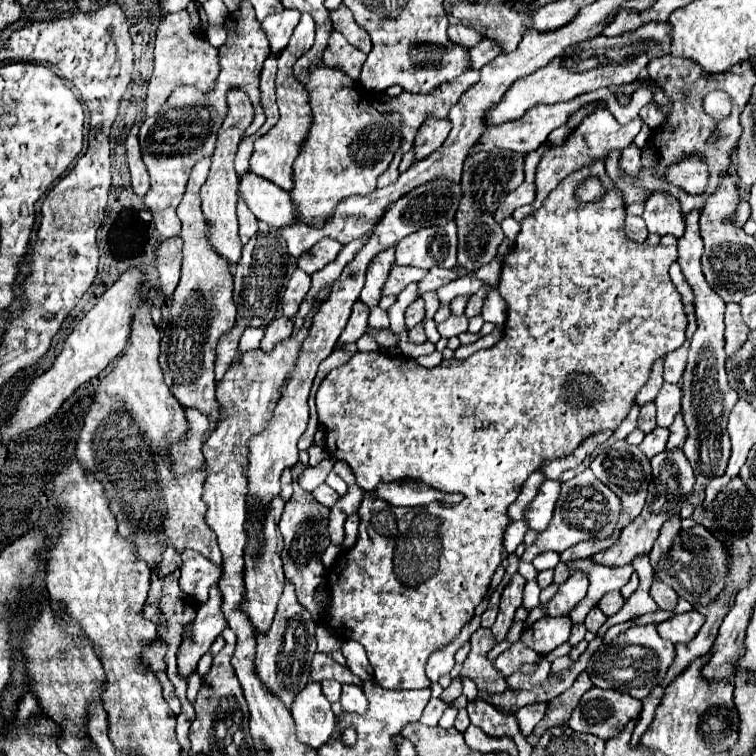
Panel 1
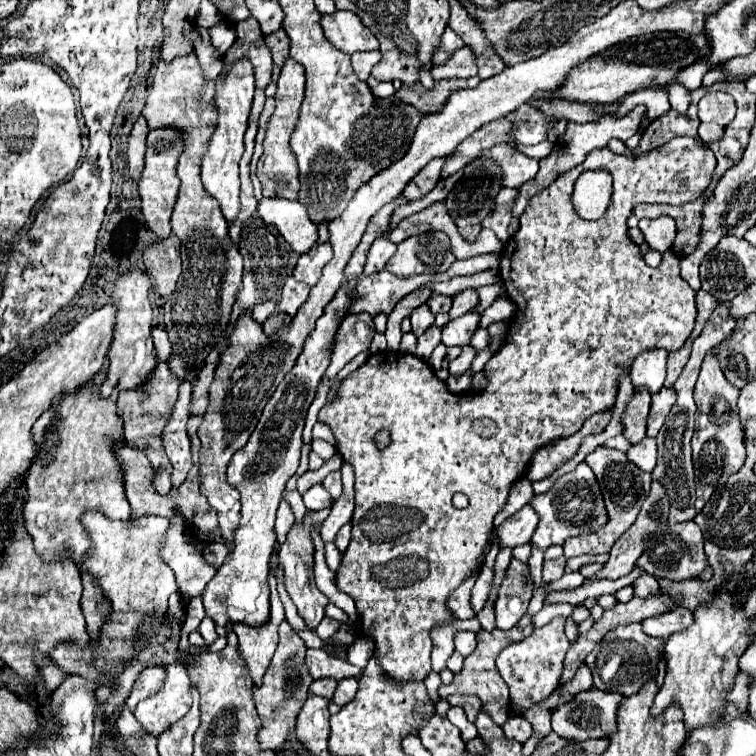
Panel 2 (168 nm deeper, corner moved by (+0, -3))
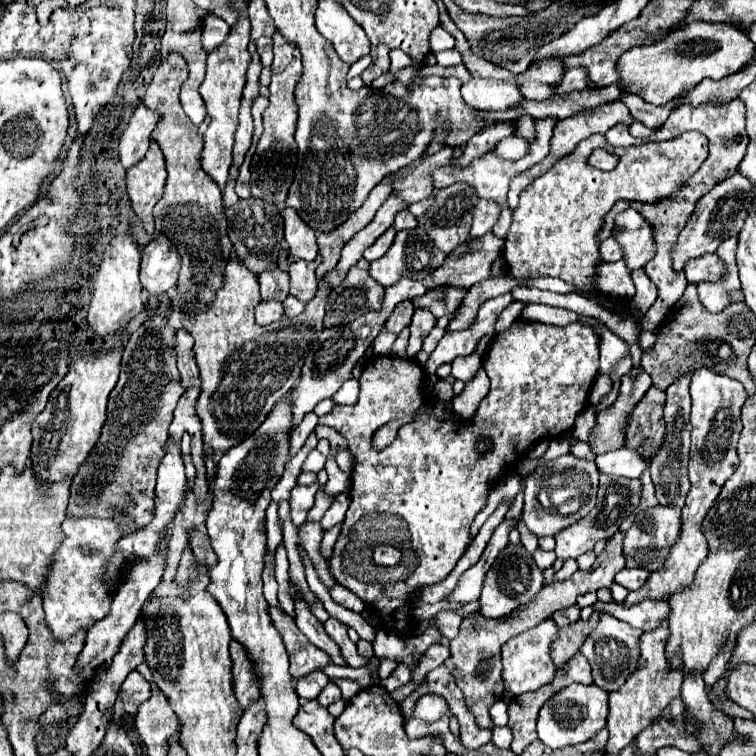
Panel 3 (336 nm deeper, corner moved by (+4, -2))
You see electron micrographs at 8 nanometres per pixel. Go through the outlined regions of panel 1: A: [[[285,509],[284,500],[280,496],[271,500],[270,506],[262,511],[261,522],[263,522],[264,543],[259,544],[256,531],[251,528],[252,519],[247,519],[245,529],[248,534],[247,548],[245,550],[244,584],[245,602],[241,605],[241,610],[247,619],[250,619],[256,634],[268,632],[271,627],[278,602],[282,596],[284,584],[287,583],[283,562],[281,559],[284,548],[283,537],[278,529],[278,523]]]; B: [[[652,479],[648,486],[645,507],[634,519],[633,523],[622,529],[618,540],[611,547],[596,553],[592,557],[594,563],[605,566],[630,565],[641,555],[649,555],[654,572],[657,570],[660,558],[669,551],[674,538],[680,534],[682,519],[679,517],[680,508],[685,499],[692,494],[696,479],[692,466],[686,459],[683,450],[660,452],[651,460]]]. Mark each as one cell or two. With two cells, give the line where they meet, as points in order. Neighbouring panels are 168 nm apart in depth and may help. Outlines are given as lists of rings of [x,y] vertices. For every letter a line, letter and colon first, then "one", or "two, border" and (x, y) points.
A: one
B: two, border (678, 516), (674, 515), (669, 518), (660, 527), (649, 554)

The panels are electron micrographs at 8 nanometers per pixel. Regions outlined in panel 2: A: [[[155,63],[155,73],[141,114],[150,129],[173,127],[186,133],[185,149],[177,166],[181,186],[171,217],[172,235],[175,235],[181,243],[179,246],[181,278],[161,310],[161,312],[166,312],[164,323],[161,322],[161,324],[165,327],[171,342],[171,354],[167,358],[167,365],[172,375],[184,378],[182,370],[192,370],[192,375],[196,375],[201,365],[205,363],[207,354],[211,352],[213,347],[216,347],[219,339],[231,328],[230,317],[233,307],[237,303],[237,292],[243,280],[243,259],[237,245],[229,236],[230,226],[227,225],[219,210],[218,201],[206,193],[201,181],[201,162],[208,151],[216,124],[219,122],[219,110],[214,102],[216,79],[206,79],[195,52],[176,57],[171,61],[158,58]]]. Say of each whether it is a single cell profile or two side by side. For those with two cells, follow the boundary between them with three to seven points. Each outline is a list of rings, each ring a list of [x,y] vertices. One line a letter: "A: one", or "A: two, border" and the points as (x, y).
A: one

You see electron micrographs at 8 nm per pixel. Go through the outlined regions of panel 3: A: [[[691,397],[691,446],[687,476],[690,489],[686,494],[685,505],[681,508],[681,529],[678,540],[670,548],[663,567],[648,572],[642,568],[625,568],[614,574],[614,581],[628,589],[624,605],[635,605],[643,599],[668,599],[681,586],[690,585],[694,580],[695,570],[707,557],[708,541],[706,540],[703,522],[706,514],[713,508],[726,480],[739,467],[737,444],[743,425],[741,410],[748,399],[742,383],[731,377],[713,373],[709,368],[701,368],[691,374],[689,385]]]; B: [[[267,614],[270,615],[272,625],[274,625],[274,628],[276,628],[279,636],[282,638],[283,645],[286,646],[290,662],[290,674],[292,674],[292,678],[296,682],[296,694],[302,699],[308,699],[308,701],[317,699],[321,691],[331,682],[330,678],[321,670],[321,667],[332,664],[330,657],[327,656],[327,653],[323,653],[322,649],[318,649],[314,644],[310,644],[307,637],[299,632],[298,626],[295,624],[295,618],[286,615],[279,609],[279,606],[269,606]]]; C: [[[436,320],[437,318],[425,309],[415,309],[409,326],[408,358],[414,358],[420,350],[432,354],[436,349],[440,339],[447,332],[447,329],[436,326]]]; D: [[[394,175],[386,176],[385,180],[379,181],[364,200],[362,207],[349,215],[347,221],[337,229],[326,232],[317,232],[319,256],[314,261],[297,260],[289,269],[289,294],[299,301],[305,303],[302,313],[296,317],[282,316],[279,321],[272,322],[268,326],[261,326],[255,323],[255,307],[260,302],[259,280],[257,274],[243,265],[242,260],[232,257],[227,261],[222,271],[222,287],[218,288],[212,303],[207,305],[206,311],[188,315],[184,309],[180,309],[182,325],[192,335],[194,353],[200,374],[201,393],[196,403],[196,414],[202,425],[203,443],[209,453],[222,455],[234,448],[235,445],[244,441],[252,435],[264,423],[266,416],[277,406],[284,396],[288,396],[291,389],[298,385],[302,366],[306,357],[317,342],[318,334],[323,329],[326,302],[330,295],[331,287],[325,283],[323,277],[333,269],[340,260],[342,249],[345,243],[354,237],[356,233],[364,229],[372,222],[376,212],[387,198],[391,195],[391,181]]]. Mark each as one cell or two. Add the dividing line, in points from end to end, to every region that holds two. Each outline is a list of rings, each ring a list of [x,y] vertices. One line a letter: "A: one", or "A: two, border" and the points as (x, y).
A: two, border (649, 572), (640, 588), (628, 592)
B: two, border (320, 670), (315, 669), (306, 673), (297, 682)
C: two, border (435, 326), (426, 335), (421, 349)
D: two, border (320, 255), (321, 260), (316, 268), (317, 289), (312, 298), (305, 303)

